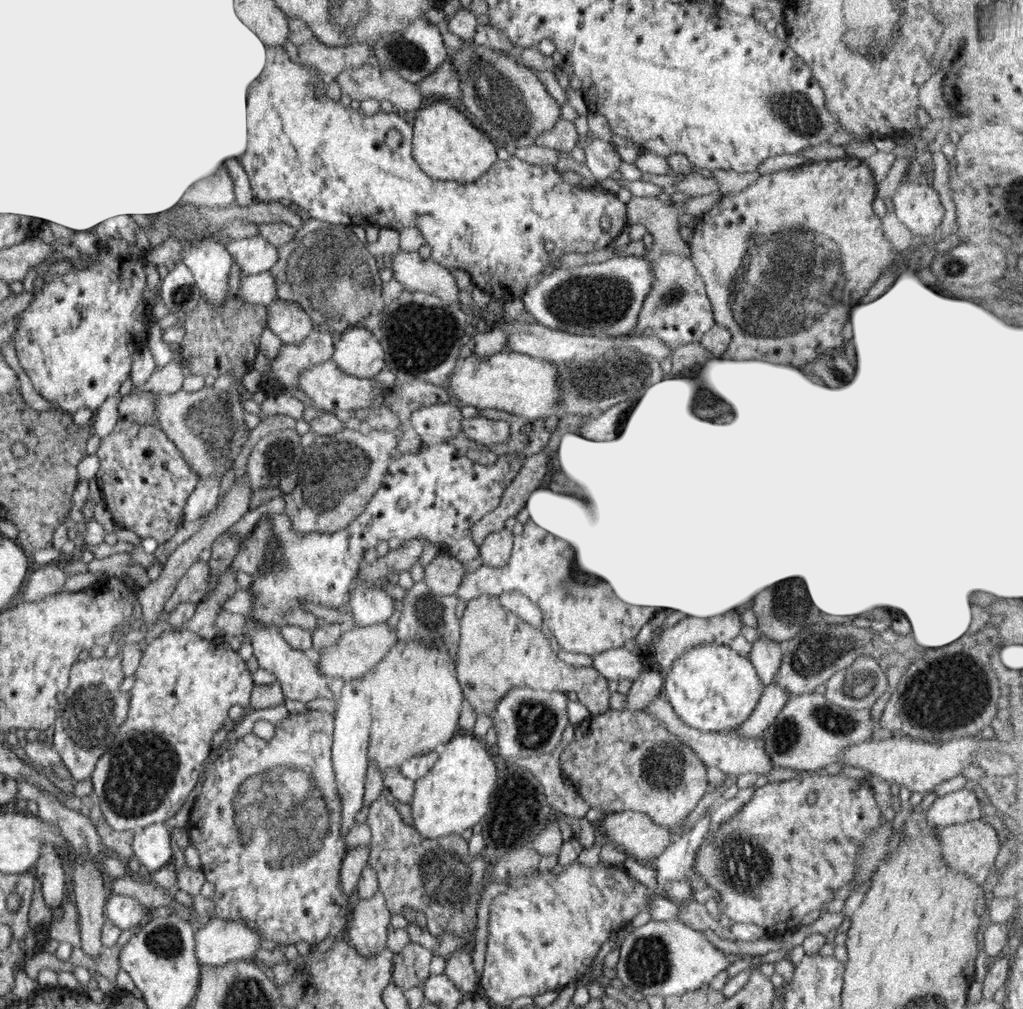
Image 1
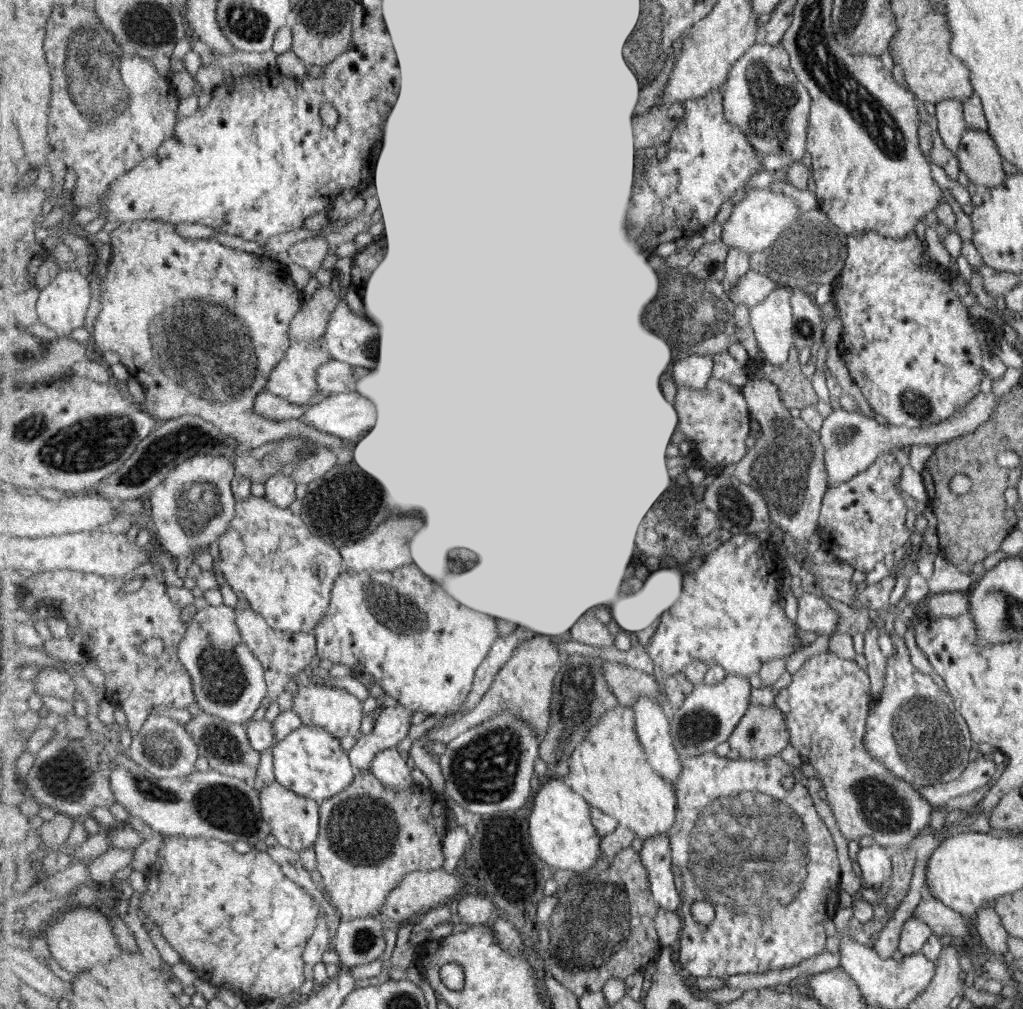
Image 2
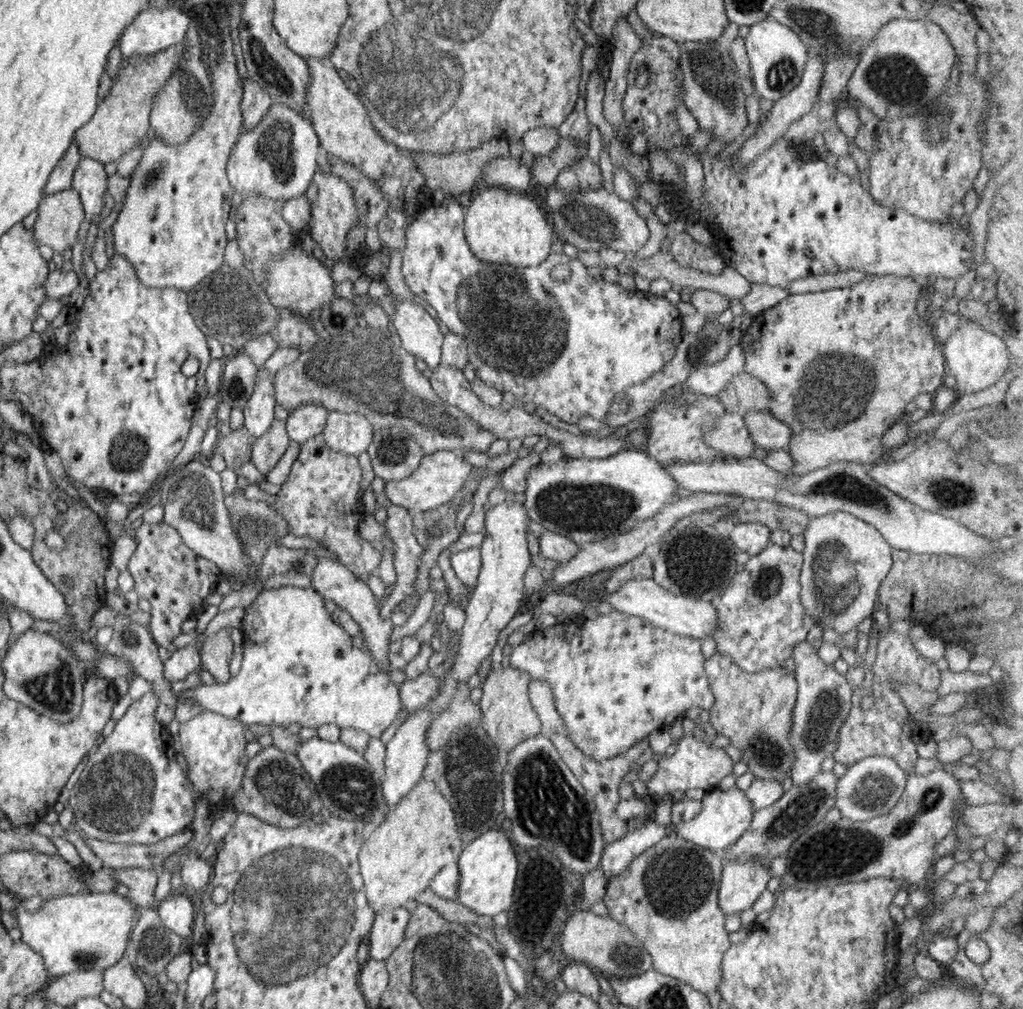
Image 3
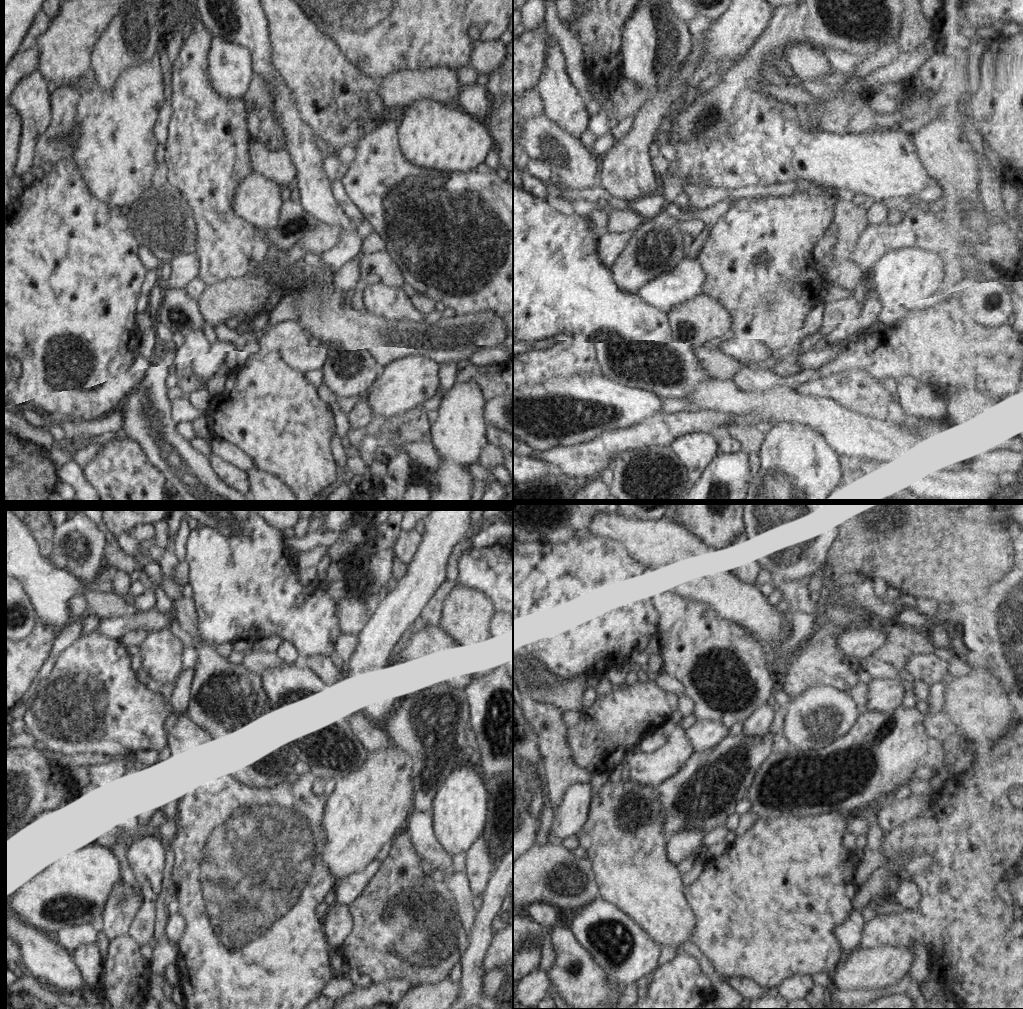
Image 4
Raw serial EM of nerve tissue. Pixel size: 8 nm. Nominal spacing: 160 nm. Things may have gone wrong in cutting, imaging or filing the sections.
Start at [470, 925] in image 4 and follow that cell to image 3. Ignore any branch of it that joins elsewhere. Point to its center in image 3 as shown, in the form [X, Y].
[454, 912]

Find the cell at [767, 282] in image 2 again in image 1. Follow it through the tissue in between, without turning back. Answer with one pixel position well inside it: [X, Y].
[255, 255]

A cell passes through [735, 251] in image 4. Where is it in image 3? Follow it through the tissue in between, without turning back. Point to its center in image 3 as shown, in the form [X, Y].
[840, 380]

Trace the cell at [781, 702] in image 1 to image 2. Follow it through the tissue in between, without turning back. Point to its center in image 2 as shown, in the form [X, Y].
[293, 821]

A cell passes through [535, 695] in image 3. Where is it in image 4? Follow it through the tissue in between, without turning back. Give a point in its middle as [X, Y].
[532, 678]

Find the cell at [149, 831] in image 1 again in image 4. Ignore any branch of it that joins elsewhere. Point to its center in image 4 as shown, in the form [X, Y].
[145, 856]

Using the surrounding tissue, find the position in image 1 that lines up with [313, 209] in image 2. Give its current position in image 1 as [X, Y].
[673, 145]

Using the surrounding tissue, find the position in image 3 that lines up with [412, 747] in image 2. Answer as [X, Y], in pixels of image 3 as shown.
[625, 798]

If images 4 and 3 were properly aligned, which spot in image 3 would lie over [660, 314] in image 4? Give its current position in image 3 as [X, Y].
[731, 398]

